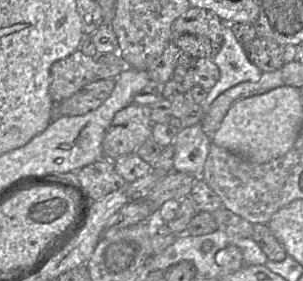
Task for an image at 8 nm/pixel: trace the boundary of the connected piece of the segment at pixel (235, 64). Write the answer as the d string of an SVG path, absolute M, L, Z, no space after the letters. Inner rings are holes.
M225 25L222 46L212 60L219 68L220 77L207 91L201 104L203 115L218 95L239 83L256 82L263 73L249 61L244 46L237 41L230 25Z

